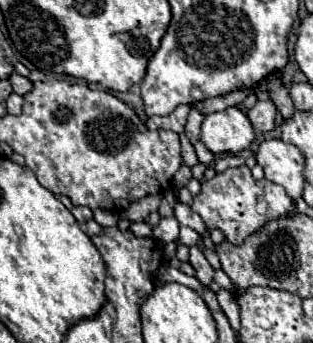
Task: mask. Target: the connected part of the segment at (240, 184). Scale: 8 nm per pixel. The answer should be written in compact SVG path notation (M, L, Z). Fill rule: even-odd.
M247 165L233 167L223 173L217 173L213 179L203 181L203 189L193 197L191 209L199 213L207 229L219 229L225 239L233 245L241 245L253 231L259 231L267 221L279 219L295 213L295 201L285 193L285 189L267 179L253 179Z

